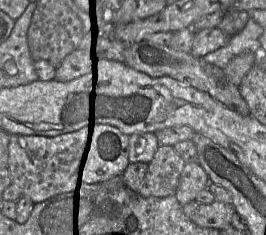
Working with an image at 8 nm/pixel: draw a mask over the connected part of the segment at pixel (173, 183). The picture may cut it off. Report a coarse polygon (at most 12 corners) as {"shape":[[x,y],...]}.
{"shape":[[159,145],[138,193],[175,195],[186,161]]}

